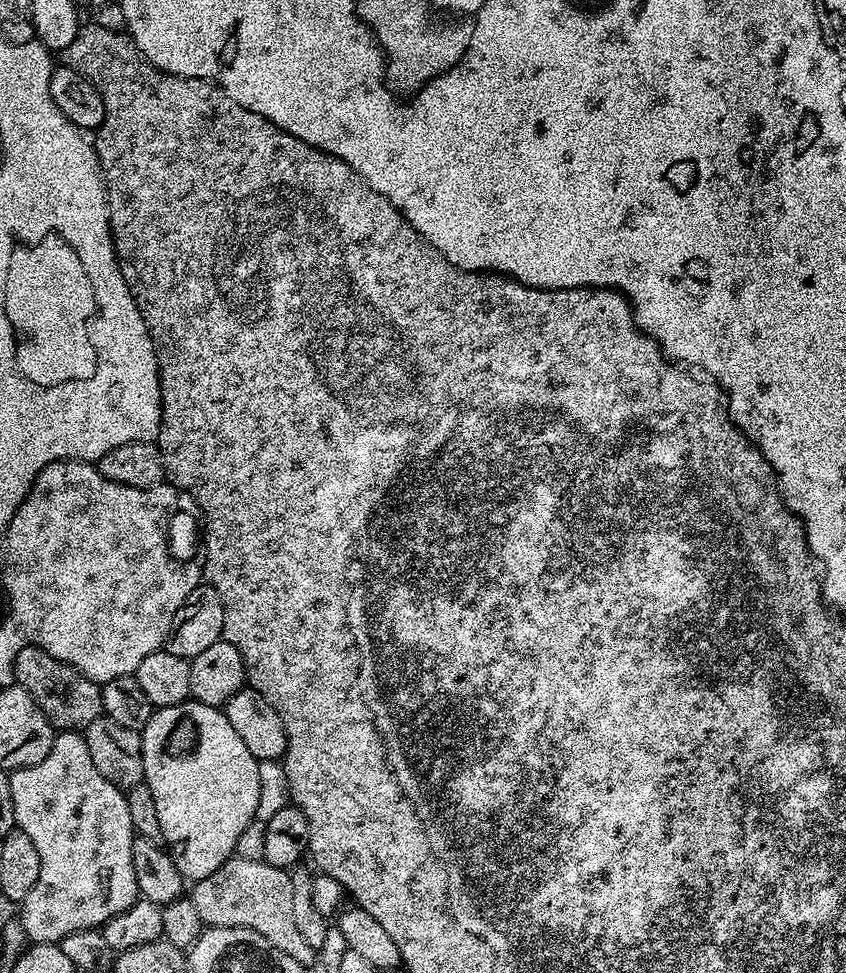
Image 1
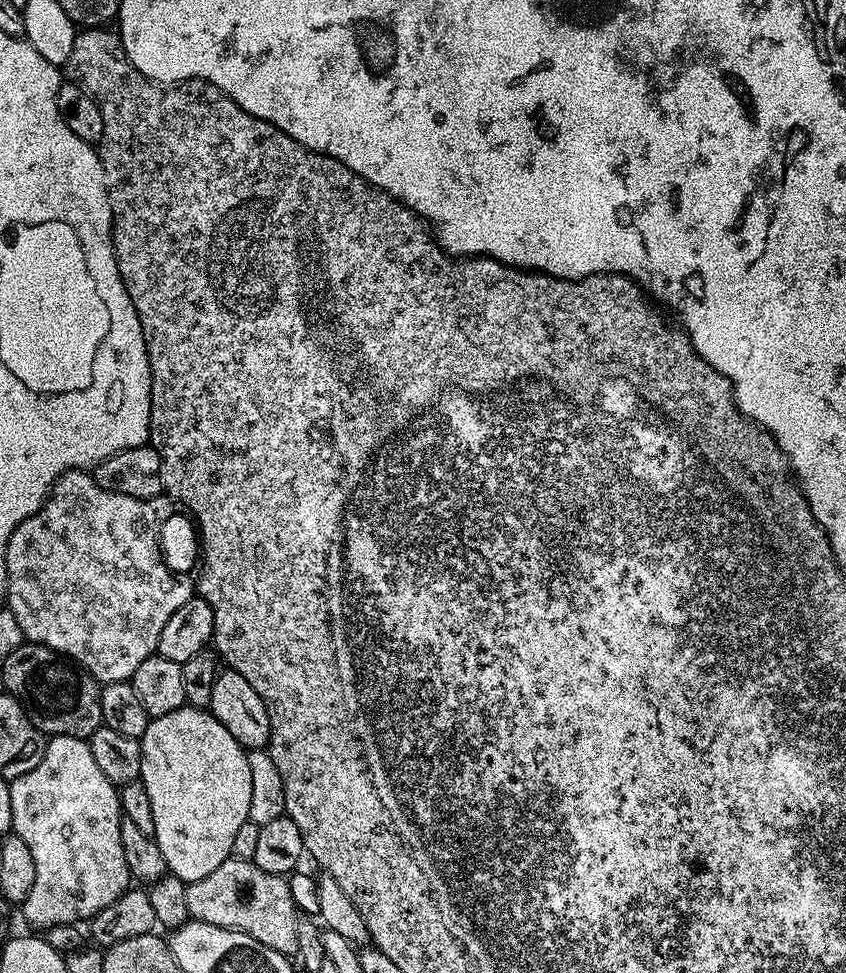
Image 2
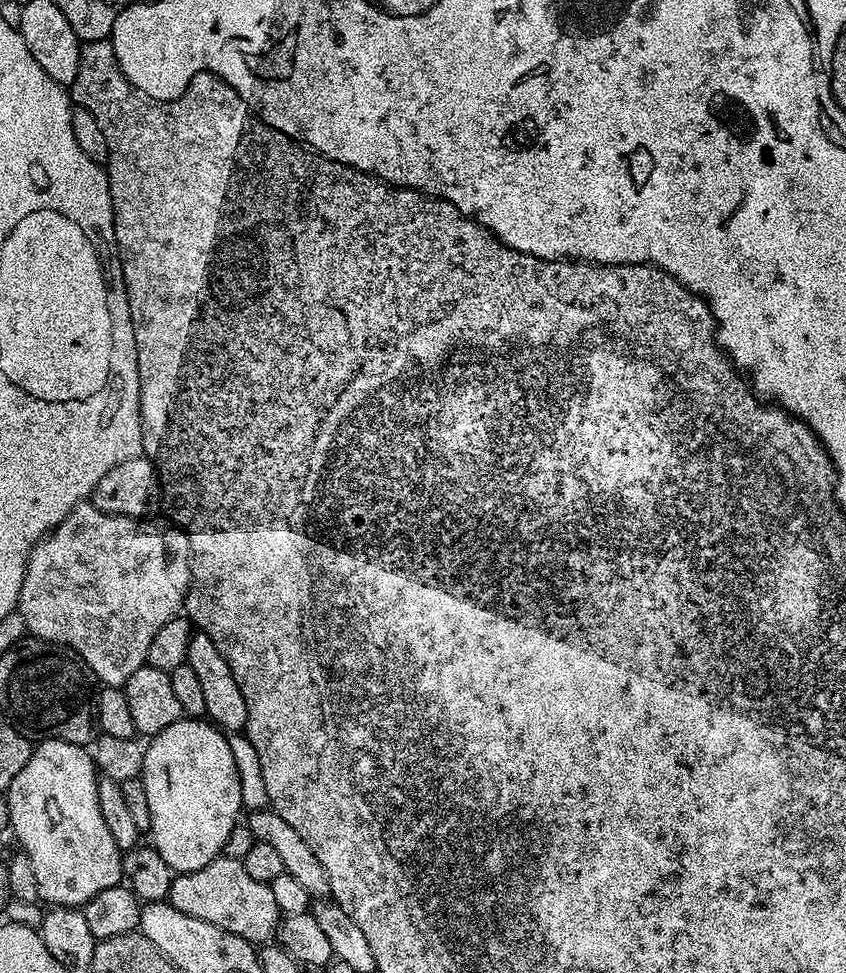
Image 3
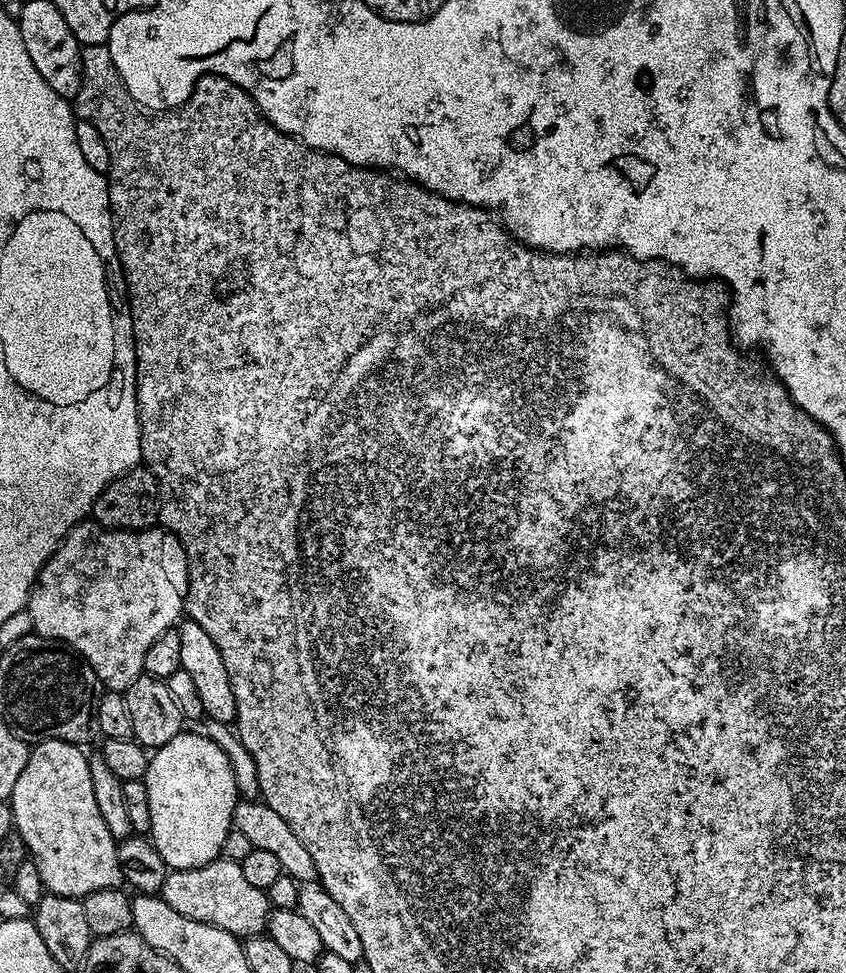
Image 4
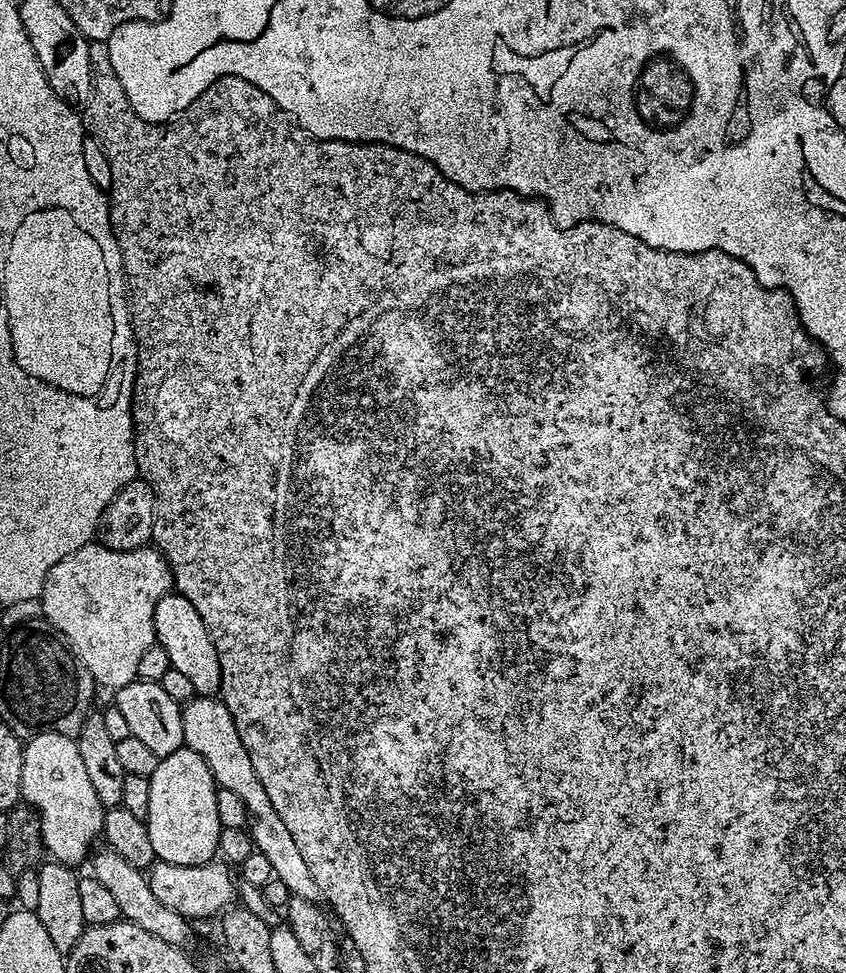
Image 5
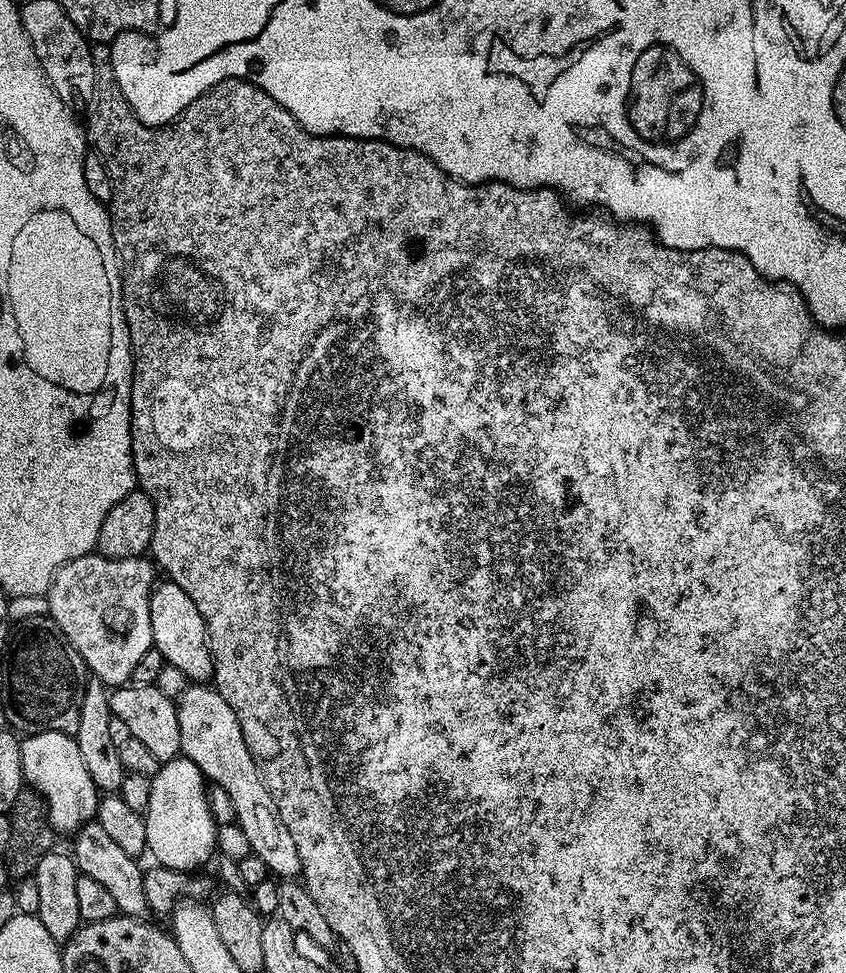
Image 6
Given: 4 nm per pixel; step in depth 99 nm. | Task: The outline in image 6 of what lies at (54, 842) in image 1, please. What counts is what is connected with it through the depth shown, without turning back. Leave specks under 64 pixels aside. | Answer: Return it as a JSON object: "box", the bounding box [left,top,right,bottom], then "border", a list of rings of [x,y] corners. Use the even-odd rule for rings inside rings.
{"box":[20,732,98,833],"border":[[[34,732],[20,742],[24,779],[48,804],[48,817],[57,833],[75,833],[95,817],[98,790],[82,763],[82,753],[73,737],[61,732]]]}

